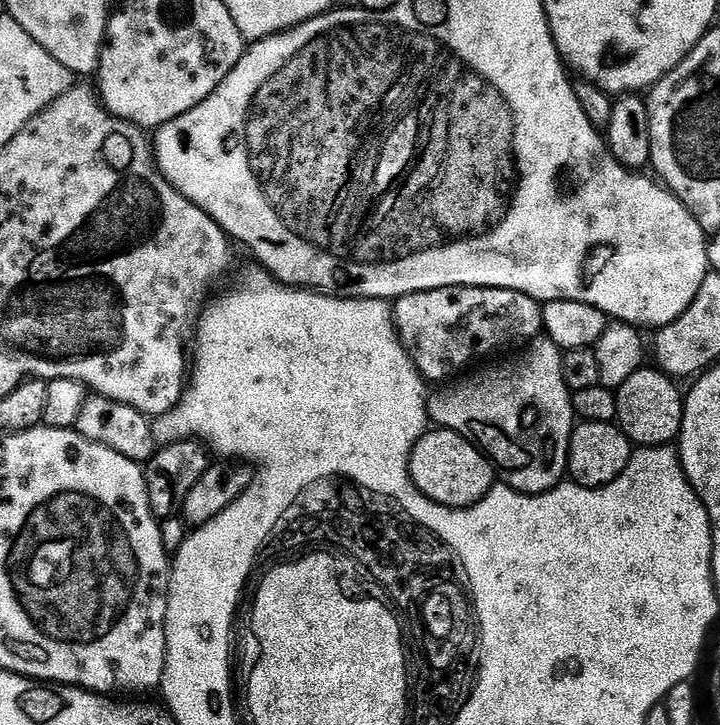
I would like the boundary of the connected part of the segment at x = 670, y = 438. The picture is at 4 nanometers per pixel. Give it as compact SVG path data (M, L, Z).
M645 366L630 374L626 382L616 392L618 427L628 435L636 446L659 448L668 446L679 437L684 421L684 401L682 392L676 389L677 381L652 366Z

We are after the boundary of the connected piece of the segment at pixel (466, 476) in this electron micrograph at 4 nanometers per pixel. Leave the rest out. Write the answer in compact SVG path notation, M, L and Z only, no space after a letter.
M447 430L425 431L414 446L406 472L422 494L451 508L468 508L477 504L494 483L492 461L472 441Z

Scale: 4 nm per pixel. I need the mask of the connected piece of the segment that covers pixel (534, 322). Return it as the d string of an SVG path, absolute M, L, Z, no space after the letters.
M439 288L406 294L395 301L394 315L396 333L400 336L402 346L410 354L414 366L428 382L433 382L432 380L444 382L463 373L465 371L463 368L471 360L476 360L479 356L494 351L495 348L504 348L507 344L518 343L519 340L531 342L541 335L544 326L541 301L509 288Z

